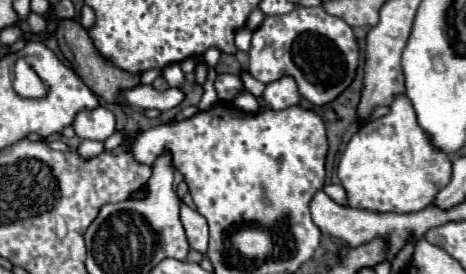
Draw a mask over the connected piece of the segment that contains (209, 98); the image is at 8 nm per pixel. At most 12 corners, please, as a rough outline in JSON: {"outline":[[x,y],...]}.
{"outline":[[210,72],[208,82],[204,84],[204,94],[198,104],[198,110],[208,110],[218,102]]}

